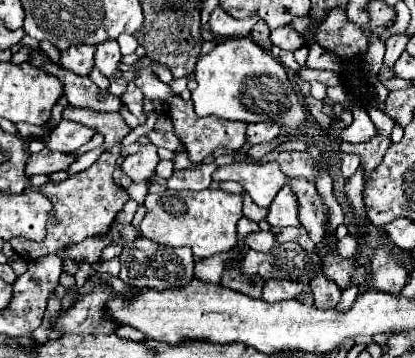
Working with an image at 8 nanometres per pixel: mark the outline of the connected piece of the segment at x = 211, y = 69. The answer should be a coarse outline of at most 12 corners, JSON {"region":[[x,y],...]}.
{"region":[[252,38],[196,62],[200,116],[274,122],[308,114],[282,66]]}

